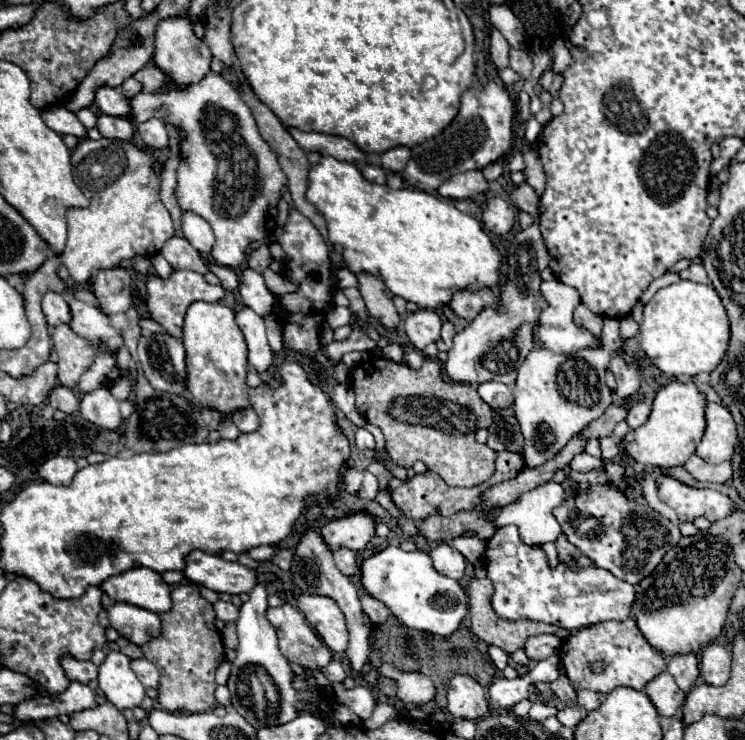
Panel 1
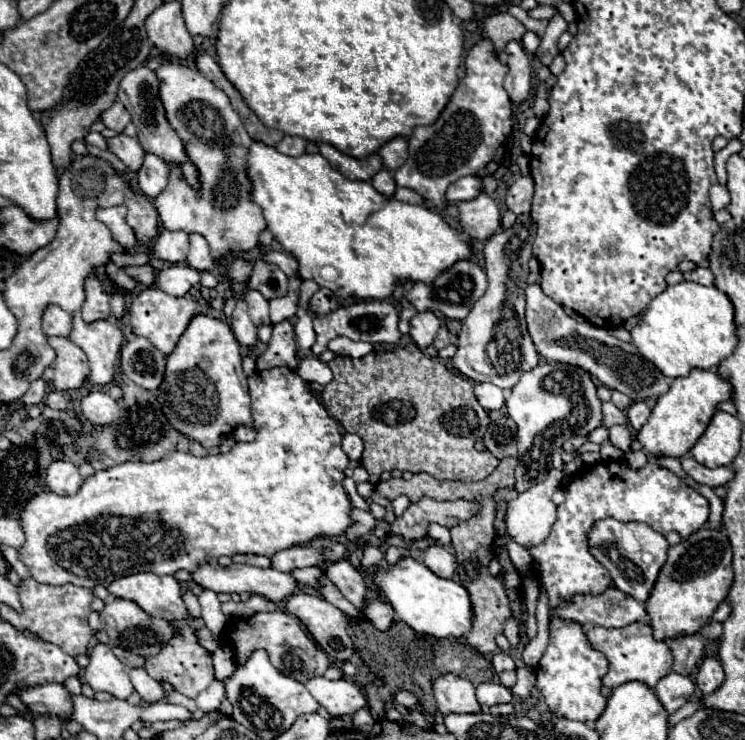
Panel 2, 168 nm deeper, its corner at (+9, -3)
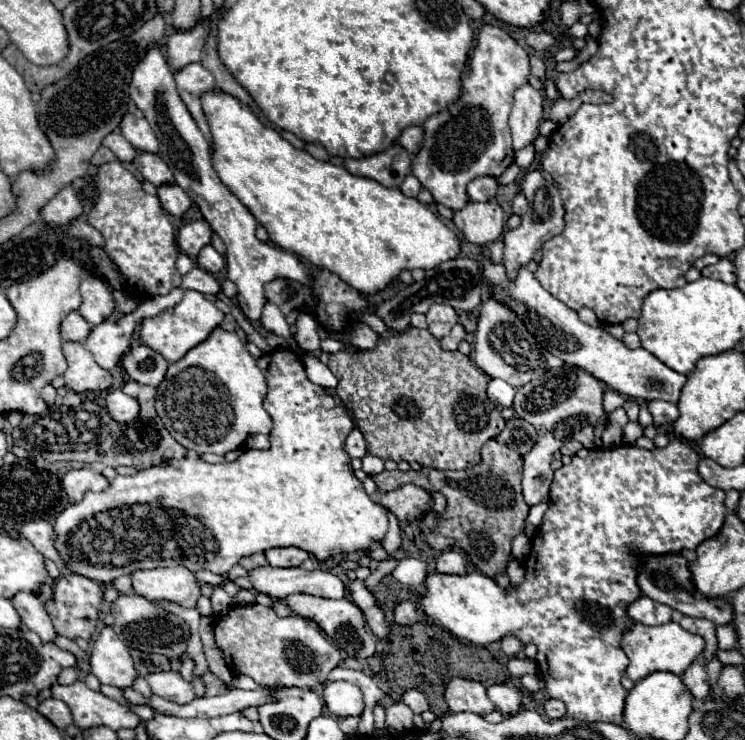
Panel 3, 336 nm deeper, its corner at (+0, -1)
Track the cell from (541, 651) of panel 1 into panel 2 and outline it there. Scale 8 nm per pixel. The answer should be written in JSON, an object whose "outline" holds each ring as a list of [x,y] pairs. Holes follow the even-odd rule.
{"outline":[[[511,615],[511,619],[507,619],[507,623],[503,625],[505,627],[505,637],[513,643],[513,645],[517,645],[517,641],[519,641],[519,629],[517,629],[517,619]]]}

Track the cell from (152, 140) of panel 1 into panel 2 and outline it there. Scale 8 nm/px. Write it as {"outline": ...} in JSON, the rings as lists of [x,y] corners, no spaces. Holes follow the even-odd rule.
{"outline":[[[145,155],[145,163],[141,167],[139,175],[139,187],[141,191],[155,199],[155,195],[161,195],[163,189],[167,187],[167,179],[169,179],[169,169],[163,163],[163,159],[159,159],[157,155]]]}

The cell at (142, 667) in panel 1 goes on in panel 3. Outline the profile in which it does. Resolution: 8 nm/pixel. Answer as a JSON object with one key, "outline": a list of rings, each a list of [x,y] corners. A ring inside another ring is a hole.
{"outline":[[[158,671],[158,673],[146,675],[146,681],[148,681],[154,695],[176,701],[176,703],[188,703],[188,701],[192,701],[196,697],[194,691],[192,691],[192,685],[186,683],[180,677],[180,673]]]}

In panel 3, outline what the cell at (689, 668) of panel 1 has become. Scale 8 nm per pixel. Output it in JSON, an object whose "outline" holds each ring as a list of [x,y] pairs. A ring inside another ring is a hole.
{"outline":[[[684,617],[680,621],[680,627],[686,629],[692,635],[700,635],[706,641],[704,651],[700,653],[700,661],[702,665],[708,665],[714,657],[714,653],[718,651],[718,643],[716,643],[716,625],[708,619],[694,619],[694,617]]]}

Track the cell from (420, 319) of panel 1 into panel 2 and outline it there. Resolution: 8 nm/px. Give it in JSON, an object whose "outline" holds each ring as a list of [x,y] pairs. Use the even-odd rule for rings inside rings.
{"outline":[[[423,311],[411,319],[409,335],[421,349],[425,349],[433,343],[439,327],[441,327],[441,319],[437,315],[433,315],[431,311]]]}

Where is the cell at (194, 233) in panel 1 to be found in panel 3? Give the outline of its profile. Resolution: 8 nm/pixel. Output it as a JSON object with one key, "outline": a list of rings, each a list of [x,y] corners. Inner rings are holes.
{"outline":[[[206,245],[204,249],[200,249],[196,263],[208,273],[220,273],[224,269],[224,257],[212,245]]]}

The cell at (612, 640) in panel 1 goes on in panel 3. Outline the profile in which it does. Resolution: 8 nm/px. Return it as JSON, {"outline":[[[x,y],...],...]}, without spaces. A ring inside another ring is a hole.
{"outline":[[[672,621],[664,623],[664,625],[654,625],[654,627],[634,623],[622,635],[620,647],[630,659],[626,677],[630,677],[636,683],[654,671],[668,671],[674,675],[682,675],[686,671],[686,667],[702,653],[704,641],[702,641],[702,637],[684,631],[678,623],[672,623]]]}

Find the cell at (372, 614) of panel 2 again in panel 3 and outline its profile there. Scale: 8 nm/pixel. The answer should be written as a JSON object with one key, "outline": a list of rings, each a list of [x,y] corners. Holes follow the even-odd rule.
{"outline":[[[404,601],[394,609],[394,621],[398,625],[412,625],[416,621],[416,605],[412,601]]]}

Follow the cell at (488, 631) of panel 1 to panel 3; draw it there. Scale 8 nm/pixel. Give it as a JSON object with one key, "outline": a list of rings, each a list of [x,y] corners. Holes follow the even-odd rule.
{"outline":[[[488,439],[482,447],[482,463],[464,469],[464,471],[436,471],[436,469],[420,469],[420,471],[382,471],[372,477],[378,493],[390,493],[400,489],[406,483],[418,485],[426,491],[440,491],[446,497],[446,513],[438,519],[438,531],[466,551],[468,559],[476,565],[480,573],[496,579],[496,575],[506,573],[506,565],[510,561],[510,543],[524,529],[524,521],[528,517],[530,507],[524,503],[520,489],[522,475],[522,457],[500,445],[496,439]]]}

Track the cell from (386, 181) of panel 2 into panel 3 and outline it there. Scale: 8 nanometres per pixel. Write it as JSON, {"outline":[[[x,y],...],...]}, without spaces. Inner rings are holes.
{"outline":[[[406,175],[404,177],[404,181],[400,183],[400,187],[398,187],[406,197],[416,197],[418,195],[418,191],[422,189],[422,185],[416,181],[416,177],[412,177],[412,175]]]}

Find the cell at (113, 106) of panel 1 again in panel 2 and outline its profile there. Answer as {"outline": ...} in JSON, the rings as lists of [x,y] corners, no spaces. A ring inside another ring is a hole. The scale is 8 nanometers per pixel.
{"outline":[[[115,101],[113,107],[109,107],[103,113],[103,119],[101,121],[105,123],[107,129],[113,129],[115,133],[123,133],[125,127],[131,123],[131,115],[125,111],[125,107],[119,101]]]}

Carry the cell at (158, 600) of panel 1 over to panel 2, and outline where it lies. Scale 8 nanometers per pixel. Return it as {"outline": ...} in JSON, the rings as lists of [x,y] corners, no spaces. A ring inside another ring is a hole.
{"outline":[[[133,573],[113,581],[109,585],[109,591],[115,597],[135,601],[145,613],[153,617],[169,621],[187,619],[193,629],[203,627],[203,619],[189,617],[187,607],[183,603],[181,585],[173,575],[159,577],[155,573]]]}

